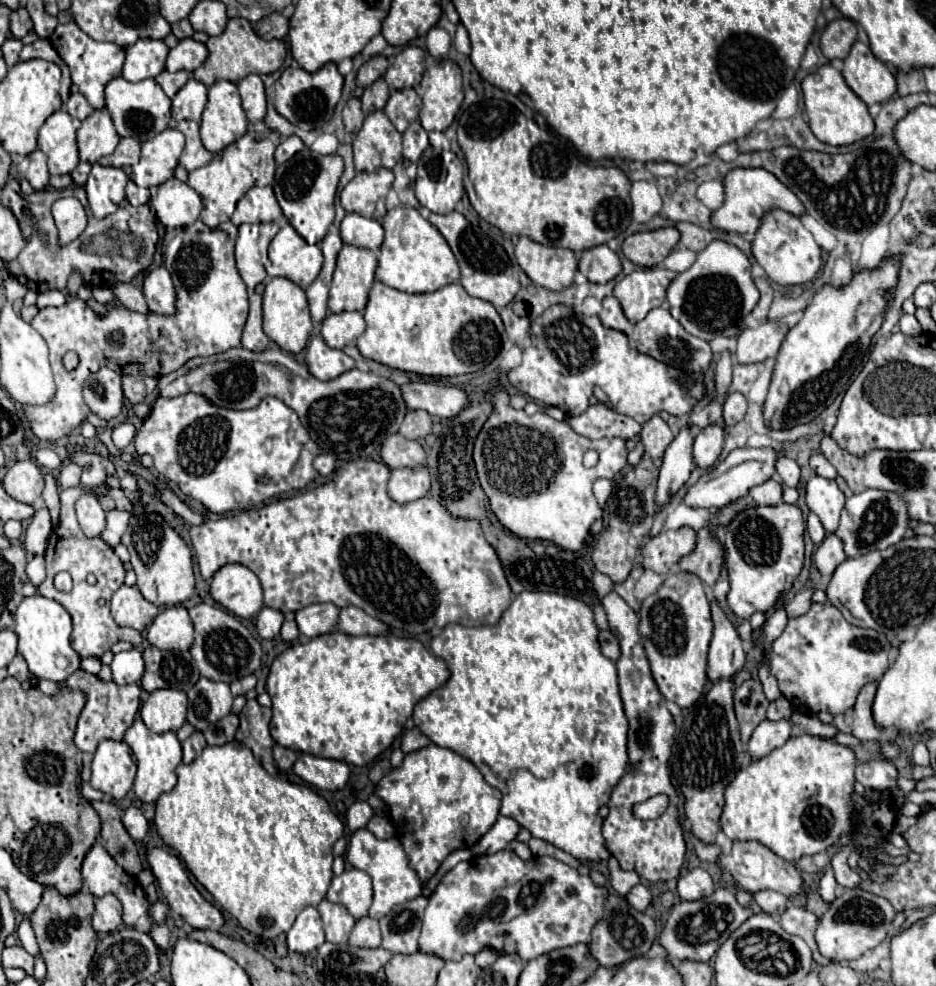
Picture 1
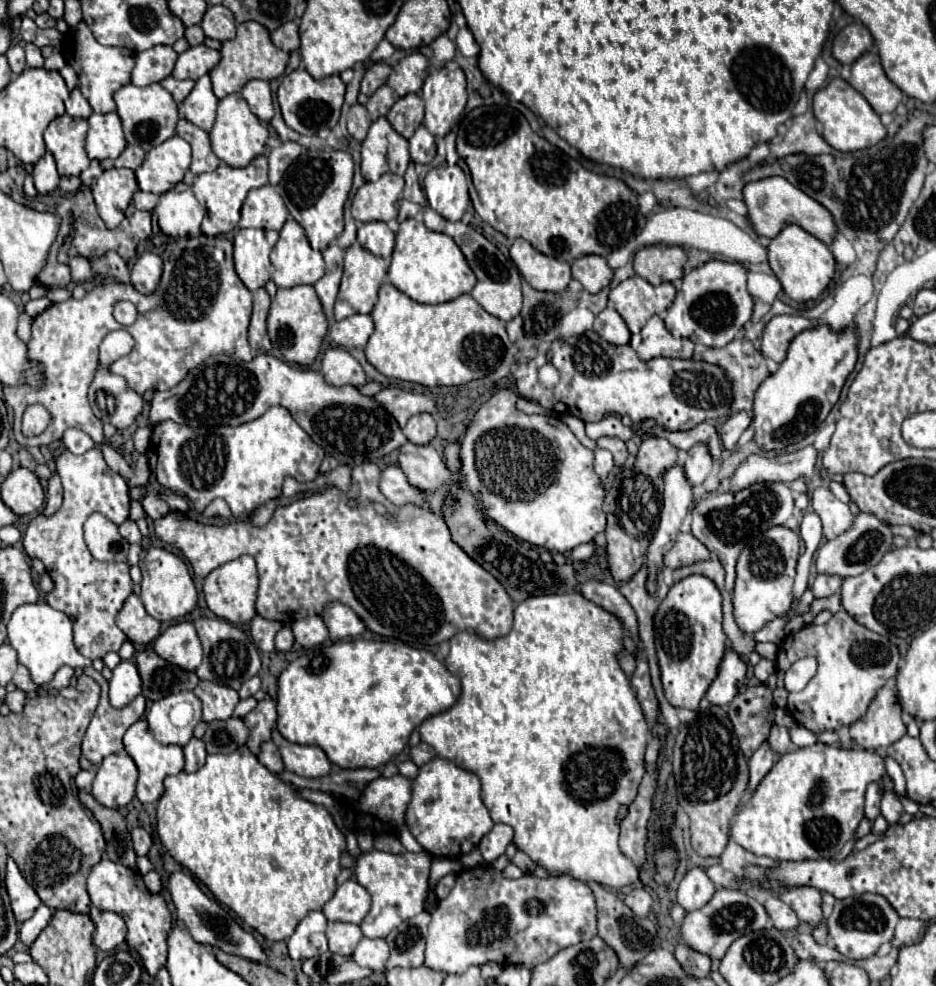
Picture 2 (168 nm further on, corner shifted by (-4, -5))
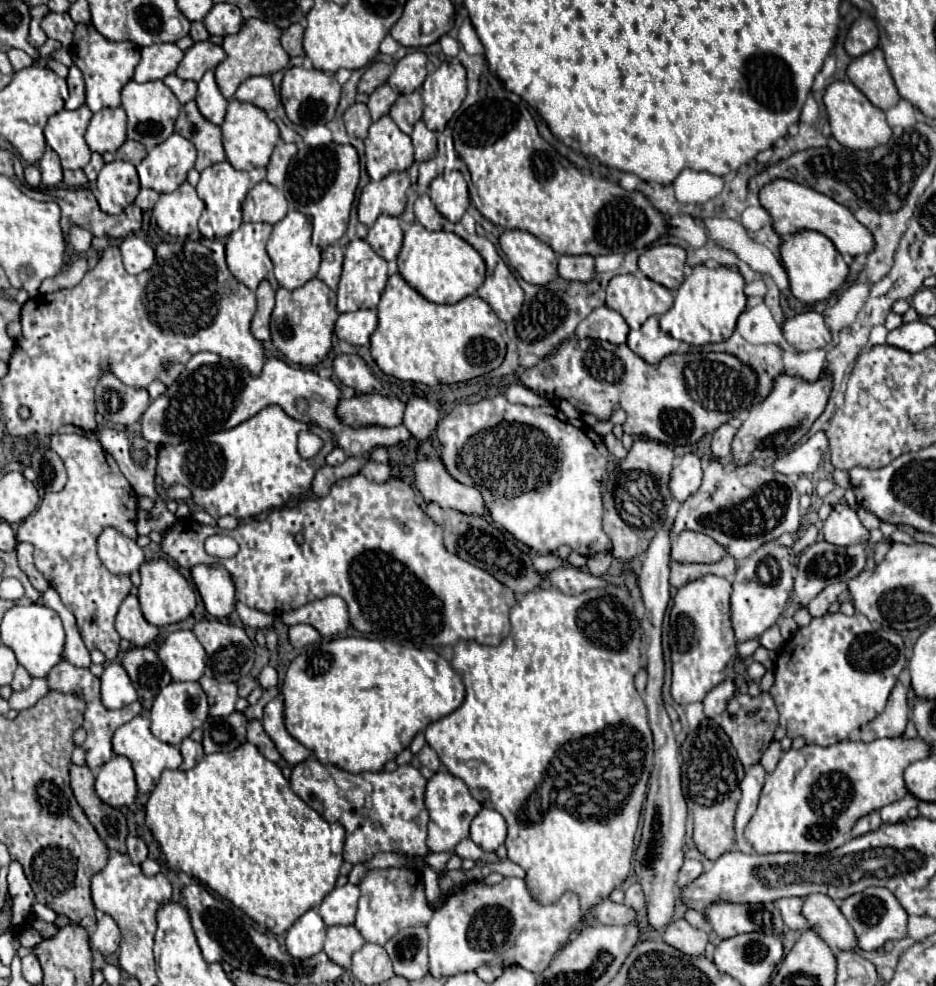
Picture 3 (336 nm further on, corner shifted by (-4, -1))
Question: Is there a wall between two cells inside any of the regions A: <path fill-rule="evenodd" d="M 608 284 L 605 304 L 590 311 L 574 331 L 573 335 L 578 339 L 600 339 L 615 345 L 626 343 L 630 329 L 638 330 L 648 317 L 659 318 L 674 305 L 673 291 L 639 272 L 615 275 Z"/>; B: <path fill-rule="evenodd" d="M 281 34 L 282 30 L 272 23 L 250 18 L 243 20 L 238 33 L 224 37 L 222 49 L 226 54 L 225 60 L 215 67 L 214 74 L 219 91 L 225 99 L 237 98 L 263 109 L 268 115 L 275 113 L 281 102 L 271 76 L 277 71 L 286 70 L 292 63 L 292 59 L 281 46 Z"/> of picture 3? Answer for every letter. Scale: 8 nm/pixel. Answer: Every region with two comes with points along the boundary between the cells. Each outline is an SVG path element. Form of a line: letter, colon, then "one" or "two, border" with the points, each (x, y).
A: two, border (605, 303), (614, 309), (630, 328)
B: two, border (270, 76), (249, 76), (236, 89), (234, 97)

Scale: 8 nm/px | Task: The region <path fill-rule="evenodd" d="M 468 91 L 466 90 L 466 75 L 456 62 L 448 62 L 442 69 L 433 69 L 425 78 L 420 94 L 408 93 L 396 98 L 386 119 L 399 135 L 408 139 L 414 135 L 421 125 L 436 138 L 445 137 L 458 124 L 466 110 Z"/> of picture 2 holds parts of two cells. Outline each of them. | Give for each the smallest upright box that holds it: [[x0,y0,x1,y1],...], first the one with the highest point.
[[420,62,468,138],[386,93,424,139]]

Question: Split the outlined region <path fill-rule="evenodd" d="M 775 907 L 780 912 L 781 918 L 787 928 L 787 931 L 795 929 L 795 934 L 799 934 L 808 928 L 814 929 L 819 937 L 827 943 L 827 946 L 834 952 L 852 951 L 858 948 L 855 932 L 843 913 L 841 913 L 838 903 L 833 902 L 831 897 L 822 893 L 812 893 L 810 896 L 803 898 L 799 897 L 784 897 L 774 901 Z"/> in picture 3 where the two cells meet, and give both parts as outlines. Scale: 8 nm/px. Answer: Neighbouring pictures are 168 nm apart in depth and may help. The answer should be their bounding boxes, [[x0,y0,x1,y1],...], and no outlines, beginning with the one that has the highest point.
[[802,893,858,953],[774,897,808,934]]

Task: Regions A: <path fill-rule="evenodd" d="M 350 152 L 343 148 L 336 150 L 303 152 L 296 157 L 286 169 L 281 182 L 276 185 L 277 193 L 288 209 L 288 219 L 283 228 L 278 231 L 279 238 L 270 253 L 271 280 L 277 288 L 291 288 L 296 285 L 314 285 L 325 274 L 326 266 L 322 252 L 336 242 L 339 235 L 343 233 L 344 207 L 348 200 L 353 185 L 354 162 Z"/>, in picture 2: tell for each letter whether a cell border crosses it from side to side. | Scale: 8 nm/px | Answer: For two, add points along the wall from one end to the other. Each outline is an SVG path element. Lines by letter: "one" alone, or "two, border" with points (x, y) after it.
A: two, border (289, 216), (302, 227), (309, 245), (321, 252)

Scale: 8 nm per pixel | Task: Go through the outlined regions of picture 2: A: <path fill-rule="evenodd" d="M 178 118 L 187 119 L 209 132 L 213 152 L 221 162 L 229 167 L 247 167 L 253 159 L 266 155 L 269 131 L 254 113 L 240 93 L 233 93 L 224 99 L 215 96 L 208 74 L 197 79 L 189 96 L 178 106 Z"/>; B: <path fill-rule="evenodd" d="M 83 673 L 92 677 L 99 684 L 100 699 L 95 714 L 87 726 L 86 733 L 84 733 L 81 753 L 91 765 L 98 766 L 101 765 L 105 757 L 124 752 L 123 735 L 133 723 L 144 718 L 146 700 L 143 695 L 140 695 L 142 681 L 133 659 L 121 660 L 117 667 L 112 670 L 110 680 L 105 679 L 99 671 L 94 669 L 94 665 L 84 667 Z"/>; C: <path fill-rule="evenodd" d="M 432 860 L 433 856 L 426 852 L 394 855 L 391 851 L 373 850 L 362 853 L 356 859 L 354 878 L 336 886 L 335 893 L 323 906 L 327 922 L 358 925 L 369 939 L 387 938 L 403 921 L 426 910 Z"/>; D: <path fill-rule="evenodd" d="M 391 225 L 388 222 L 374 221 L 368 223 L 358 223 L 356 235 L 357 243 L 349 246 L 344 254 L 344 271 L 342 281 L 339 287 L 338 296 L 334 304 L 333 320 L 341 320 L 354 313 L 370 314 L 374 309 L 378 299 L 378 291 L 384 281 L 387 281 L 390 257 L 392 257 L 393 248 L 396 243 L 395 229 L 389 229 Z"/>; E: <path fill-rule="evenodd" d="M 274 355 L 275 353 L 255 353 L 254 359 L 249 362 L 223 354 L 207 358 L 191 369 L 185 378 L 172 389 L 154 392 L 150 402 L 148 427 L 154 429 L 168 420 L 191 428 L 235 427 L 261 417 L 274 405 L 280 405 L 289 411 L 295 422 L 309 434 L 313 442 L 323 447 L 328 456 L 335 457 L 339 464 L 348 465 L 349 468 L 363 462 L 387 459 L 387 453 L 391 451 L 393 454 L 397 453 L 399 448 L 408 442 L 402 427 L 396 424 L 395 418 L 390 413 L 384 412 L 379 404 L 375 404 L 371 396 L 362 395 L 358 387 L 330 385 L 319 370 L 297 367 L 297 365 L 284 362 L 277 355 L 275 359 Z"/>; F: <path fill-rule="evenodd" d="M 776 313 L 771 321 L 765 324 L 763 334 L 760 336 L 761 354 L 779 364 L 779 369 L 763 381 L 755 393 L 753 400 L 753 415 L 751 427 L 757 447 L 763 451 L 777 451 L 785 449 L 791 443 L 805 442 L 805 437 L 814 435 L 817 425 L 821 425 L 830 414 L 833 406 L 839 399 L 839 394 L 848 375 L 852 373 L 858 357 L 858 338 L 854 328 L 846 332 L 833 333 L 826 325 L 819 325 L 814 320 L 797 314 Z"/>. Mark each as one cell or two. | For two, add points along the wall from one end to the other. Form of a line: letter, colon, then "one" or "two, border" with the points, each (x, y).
A: two, border (220, 99), (217, 103), (214, 123), (209, 132)
B: two, border (108, 680), (108, 701), (116, 708), (128, 704), (139, 694)
C: two, border (355, 877), (370, 896), (370, 906), (359, 925)
D: two, border (356, 243), (368, 251), (389, 260)
E: one
F: two, border (815, 323), (811, 328), (799, 332), (790, 341), (786, 355), (780, 364)

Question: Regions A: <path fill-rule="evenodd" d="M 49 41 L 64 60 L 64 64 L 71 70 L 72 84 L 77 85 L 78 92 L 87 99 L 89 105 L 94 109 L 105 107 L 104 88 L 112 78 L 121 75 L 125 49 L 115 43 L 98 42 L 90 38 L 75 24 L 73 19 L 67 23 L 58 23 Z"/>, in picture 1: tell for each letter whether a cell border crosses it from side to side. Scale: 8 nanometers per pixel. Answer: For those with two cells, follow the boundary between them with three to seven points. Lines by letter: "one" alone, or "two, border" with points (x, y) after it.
A: one

